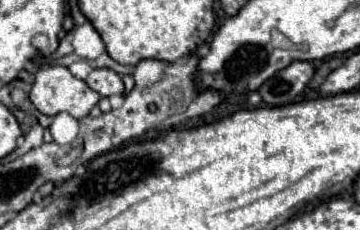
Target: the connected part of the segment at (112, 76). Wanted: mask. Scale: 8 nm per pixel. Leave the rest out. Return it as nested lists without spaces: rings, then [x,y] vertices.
[[[94,68],[88,78],[86,78],[86,84],[96,90],[100,96],[112,96],[112,94],[118,94],[122,96],[124,94],[124,84],[122,84],[122,78],[110,70],[110,68]]]

